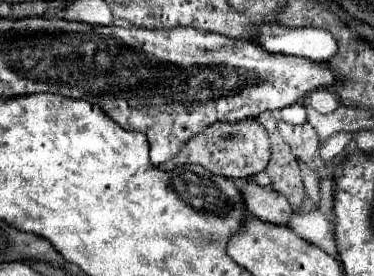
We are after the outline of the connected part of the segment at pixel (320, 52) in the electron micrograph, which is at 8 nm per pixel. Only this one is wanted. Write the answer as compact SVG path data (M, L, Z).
M267 22L267 24L261 24L261 32L257 34L257 38L261 40L263 50L269 50L273 54L301 56L301 58L309 58L313 62L327 62L337 52L335 38L321 28L283 28L277 22L273 22L273 24Z

